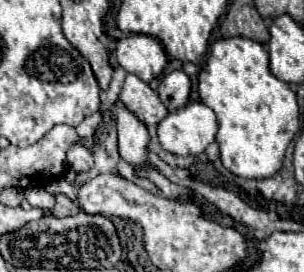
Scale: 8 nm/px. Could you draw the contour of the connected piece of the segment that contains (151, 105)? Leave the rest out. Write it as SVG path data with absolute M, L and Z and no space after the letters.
M126 74L118 102L132 110L132 114L136 114L136 118L140 118L140 122L144 122L146 126L158 124L168 114L166 106L158 98L158 92L134 74Z

